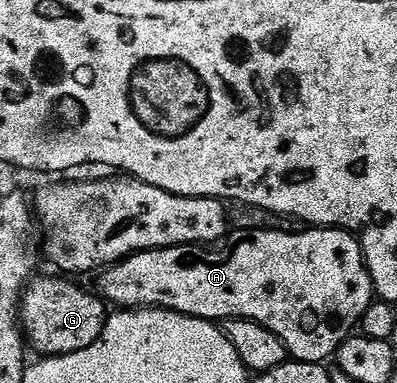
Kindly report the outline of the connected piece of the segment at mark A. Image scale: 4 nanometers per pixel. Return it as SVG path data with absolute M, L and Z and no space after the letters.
M312 226L308 232L280 232L270 228L256 228L253 232L233 231L223 242L215 246L201 246L198 244L183 244L177 248L154 248L151 252L137 252L128 257L127 260L121 260L107 273L108 281L105 282L104 288L108 291L107 299L113 300L116 306L124 310L133 308L168 308L171 312L180 312L184 316L197 316L203 320L213 322L223 322L225 320L249 320L258 322L266 326L286 346L289 357L294 360L301 360L307 364L324 364L331 361L340 348L343 340L348 339L357 331L362 317L366 310L374 303L374 289L372 279L368 273L368 267L364 261L364 252L360 248L360 241L350 232L345 232L342 228L326 228L323 226Z

